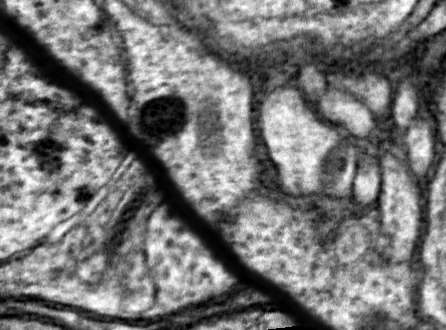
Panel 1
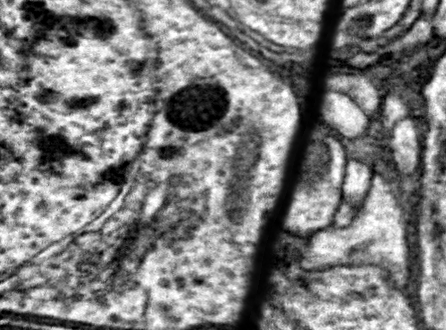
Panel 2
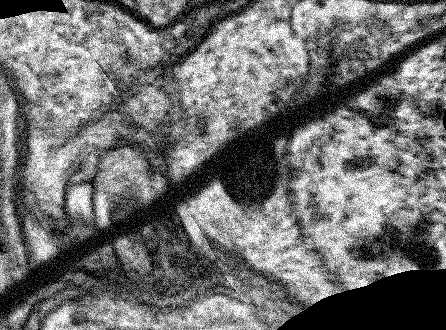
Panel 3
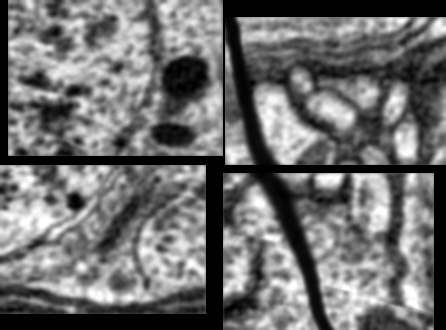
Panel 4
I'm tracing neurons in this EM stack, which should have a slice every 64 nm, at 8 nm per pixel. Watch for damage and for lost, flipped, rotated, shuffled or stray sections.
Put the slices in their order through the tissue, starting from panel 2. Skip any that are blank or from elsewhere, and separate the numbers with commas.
2, 3, 1, 4

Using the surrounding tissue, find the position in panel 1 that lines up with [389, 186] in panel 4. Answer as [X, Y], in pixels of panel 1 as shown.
[418, 193]

